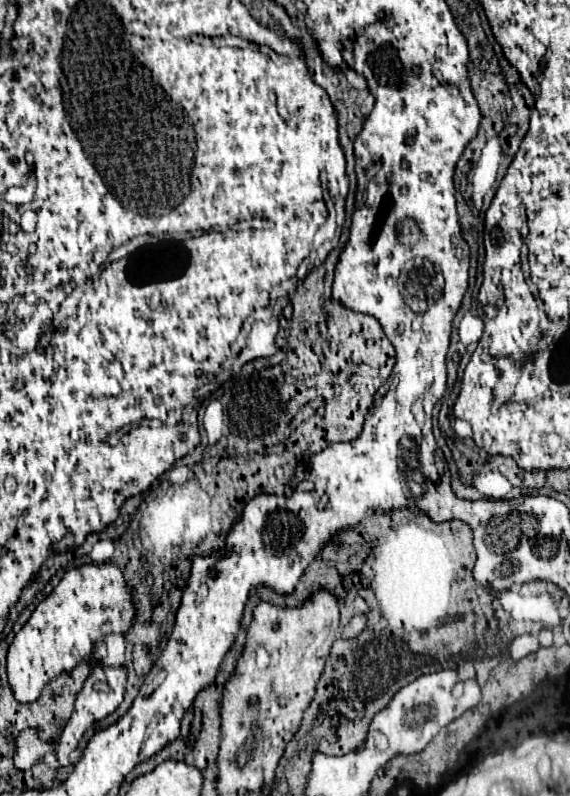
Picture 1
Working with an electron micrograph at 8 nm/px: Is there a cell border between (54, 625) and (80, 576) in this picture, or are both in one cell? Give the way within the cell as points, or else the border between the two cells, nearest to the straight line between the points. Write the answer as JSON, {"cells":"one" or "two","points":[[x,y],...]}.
{"cells":"one","points":[[60,620],[67,594]]}

